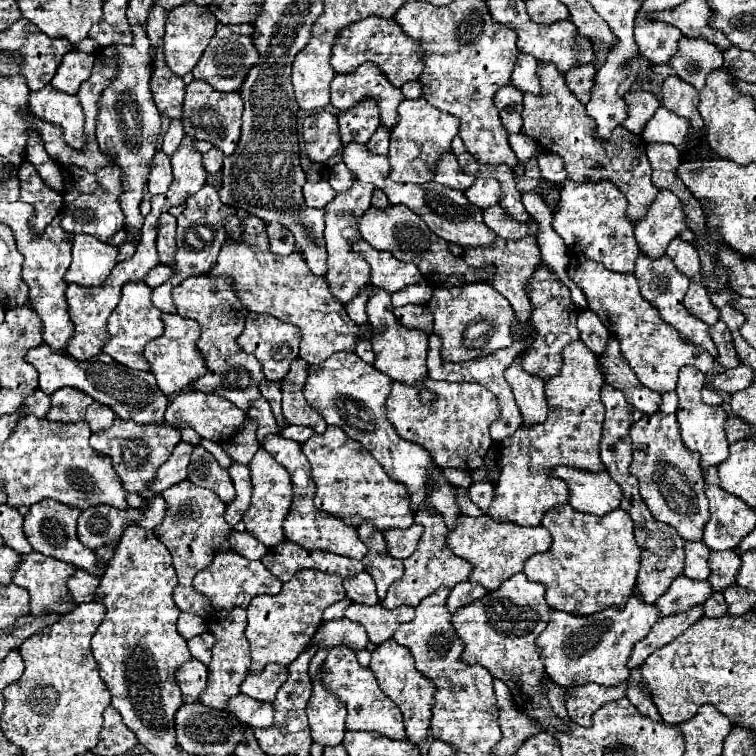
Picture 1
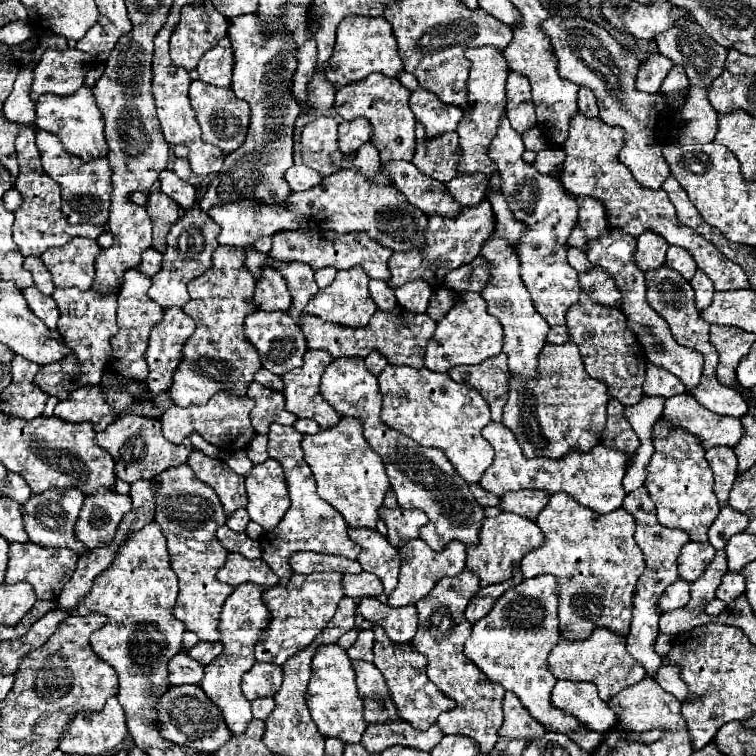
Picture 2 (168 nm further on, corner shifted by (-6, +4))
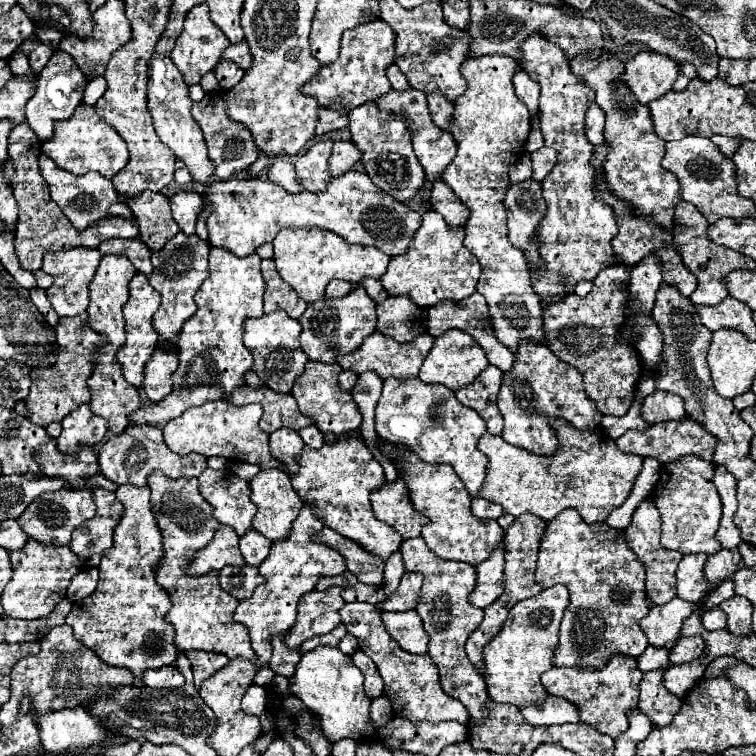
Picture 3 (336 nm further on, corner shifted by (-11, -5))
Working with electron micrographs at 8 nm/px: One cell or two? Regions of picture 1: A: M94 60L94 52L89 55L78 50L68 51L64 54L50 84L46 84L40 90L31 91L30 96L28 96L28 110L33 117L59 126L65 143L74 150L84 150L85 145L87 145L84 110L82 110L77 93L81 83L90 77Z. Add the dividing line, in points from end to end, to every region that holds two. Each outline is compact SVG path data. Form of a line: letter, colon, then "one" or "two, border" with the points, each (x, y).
A: two, border (48, 84), (65, 93), (76, 95)

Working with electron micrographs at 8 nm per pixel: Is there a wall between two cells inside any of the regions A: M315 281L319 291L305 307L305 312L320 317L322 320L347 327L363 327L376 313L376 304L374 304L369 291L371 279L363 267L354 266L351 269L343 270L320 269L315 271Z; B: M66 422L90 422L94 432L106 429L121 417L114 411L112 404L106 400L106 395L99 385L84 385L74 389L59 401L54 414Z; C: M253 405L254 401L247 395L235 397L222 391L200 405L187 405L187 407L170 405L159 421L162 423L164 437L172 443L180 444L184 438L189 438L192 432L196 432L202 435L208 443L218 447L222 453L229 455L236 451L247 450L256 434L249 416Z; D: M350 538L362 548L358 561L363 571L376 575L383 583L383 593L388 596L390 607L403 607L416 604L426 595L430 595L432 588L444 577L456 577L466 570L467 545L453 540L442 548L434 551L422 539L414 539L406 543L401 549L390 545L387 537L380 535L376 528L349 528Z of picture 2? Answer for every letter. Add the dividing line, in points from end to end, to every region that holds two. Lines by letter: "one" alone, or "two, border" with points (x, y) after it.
A: two, border (337, 270), (331, 282), (324, 288), (319, 289)
B: one
C: one
D: two, border (399, 550), (400, 565), (397, 583), (388, 596)

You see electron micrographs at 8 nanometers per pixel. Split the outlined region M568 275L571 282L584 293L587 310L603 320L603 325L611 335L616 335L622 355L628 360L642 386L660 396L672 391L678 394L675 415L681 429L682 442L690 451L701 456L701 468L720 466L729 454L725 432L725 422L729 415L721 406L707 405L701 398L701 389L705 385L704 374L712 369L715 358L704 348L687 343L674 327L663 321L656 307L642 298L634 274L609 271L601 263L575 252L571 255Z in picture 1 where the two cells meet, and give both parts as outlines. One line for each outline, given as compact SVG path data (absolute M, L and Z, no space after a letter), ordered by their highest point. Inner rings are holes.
M575 252L571 255L568 275L571 282L584 293L587 310L603 320L603 325L611 335L616 335L622 355L628 360L643 387L662 396L676 390L680 368L694 366L704 374L712 369L715 358L704 348L687 343L674 327L663 321L656 307L642 298L634 274L609 271L601 263Z
M694 366L680 368L677 377L678 409L675 411L677 424L681 429L681 438L690 451L697 452L701 456L701 468L707 469L709 466L720 466L728 459L729 443L727 432L725 432L725 422L729 415L721 406L710 406L703 403L701 389L705 385L704 373Z

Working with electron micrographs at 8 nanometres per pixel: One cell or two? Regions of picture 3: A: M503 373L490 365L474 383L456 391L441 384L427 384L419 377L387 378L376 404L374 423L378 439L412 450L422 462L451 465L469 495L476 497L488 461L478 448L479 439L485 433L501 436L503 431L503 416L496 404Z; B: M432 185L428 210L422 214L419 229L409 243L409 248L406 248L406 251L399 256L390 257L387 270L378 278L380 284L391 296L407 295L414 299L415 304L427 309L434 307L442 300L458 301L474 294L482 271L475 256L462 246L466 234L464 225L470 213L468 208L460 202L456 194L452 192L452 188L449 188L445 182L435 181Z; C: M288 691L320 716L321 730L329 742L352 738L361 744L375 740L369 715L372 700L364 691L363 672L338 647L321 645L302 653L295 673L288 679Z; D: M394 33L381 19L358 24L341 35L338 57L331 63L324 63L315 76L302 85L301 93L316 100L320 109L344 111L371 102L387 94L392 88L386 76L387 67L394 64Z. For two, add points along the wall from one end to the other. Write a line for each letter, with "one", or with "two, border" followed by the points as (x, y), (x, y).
A: two, border (455, 391), (455, 397), (461, 403), (472, 408), (482, 418), (487, 432)
B: two, border (428, 208), (435, 210), (446, 223), (452, 226), (461, 225), (463, 227)
C: one
D: one

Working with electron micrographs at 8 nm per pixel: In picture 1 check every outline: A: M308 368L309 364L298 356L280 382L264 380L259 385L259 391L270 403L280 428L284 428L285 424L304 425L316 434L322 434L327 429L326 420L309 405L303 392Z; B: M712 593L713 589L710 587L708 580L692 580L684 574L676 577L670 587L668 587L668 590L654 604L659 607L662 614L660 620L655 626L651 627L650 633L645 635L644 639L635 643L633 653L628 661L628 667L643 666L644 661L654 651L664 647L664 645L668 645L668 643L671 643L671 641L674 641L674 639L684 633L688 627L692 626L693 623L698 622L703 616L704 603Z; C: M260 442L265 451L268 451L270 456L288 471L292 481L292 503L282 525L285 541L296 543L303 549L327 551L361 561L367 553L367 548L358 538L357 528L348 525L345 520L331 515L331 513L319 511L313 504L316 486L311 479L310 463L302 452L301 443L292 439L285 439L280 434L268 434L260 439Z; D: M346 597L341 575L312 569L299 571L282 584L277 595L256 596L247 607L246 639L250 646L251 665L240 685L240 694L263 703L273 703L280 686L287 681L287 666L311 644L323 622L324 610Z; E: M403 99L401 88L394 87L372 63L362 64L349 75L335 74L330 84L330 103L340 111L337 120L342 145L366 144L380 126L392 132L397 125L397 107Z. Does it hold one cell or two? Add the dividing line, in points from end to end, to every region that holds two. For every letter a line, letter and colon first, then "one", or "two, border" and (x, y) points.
A: two, border (279, 382), (281, 396), (280, 412), (285, 423)
B: two, border (702, 606), (696, 605), (679, 613), (662, 615)
C: one
D: two, border (286, 666), (277, 662), (270, 662), (261, 671), (256, 673), (249, 672)
E: two, border (340, 112), (351, 108), (364, 98), (370, 98), (377, 107), (379, 123), (381, 125)

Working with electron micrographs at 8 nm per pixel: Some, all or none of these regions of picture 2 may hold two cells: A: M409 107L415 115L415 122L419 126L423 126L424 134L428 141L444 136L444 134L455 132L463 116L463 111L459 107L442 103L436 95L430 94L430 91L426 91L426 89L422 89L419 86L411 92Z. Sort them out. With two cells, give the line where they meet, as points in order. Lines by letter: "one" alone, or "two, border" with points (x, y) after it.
A: one

